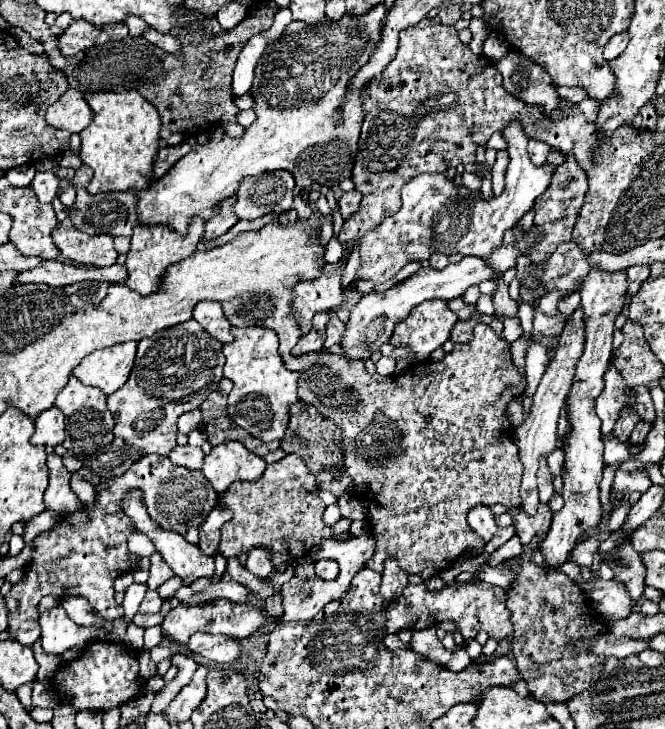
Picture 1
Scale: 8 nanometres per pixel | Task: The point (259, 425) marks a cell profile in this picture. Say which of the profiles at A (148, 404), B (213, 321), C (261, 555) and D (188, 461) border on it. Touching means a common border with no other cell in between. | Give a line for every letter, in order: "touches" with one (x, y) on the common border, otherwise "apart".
A: touches (224, 361)
B: touches (232, 336)
C: apart
D: apart

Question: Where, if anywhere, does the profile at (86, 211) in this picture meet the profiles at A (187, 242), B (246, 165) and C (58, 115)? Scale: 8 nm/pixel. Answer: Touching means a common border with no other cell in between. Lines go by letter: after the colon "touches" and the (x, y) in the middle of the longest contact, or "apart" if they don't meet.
A: touches (132, 230)
B: touches (136, 207)
C: apart

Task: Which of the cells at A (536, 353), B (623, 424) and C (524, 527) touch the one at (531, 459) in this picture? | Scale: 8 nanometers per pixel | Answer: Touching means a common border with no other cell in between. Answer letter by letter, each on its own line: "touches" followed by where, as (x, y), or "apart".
A: touches (541, 378)
B: apart
C: touches (529, 514)

